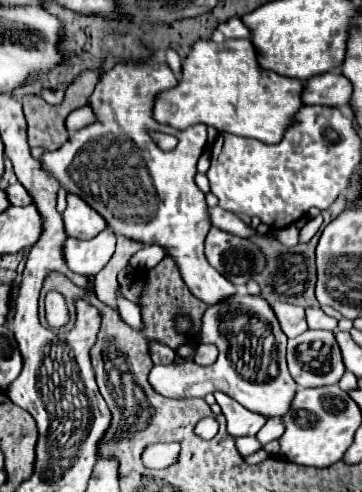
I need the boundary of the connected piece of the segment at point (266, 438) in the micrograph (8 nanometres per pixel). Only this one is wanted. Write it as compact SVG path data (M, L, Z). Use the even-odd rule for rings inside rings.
M265 426L265 428L261 428L261 432L257 434L257 440L259 440L261 444L267 444L267 442L271 442L271 440L281 438L283 432L285 432L285 426Z

